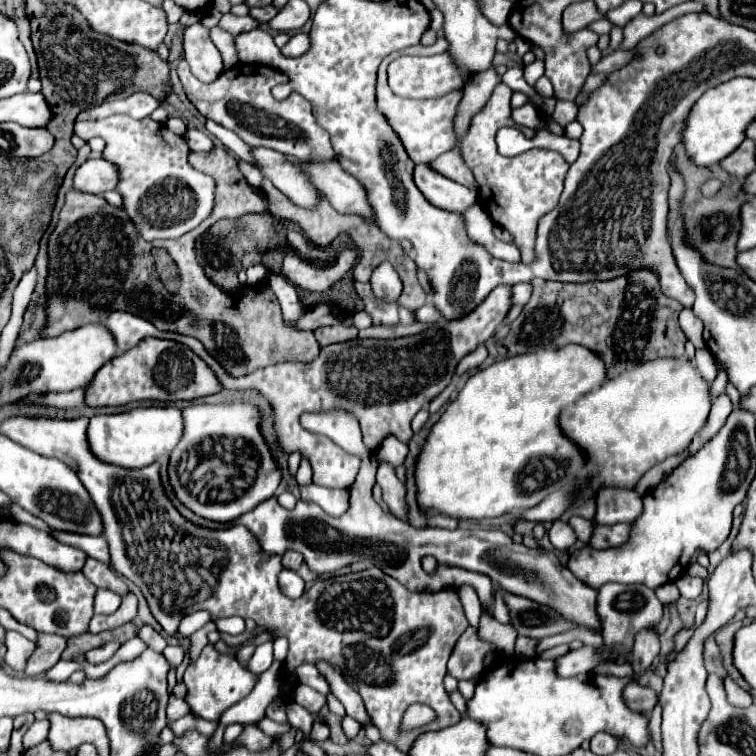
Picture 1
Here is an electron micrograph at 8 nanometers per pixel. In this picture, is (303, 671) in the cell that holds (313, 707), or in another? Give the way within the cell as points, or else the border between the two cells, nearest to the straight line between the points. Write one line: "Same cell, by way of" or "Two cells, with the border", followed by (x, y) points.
Two cells, with the border (299, 684), (304, 684), (305, 686), (308, 686), (309, 688), (318, 691), (318, 693), (327, 696)

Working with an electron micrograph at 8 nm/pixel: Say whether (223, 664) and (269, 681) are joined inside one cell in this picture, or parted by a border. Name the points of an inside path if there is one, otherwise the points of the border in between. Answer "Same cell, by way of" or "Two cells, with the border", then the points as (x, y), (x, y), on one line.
Two cells, with the border (218, 720), (228, 707), (231, 707), (234, 703), (250, 694), (250, 691), (252, 691), (257, 683), (258, 677)

